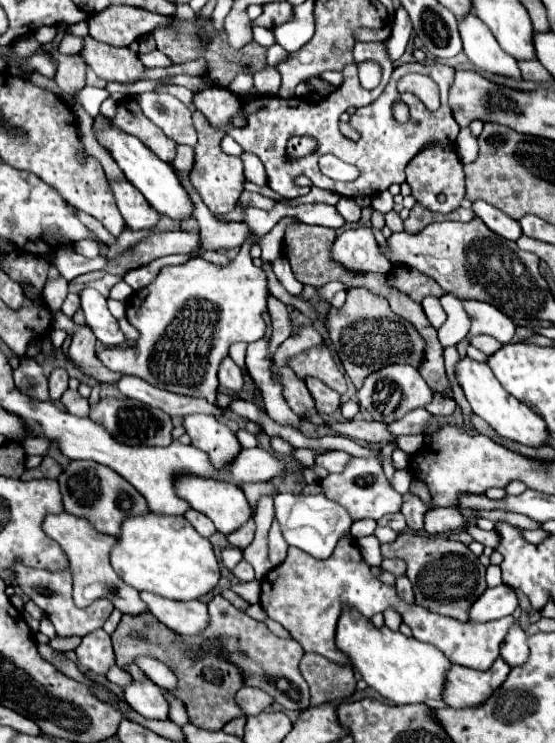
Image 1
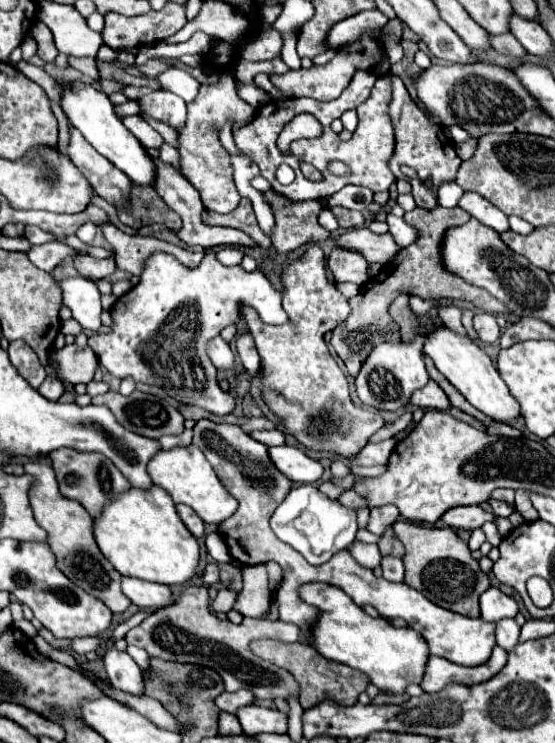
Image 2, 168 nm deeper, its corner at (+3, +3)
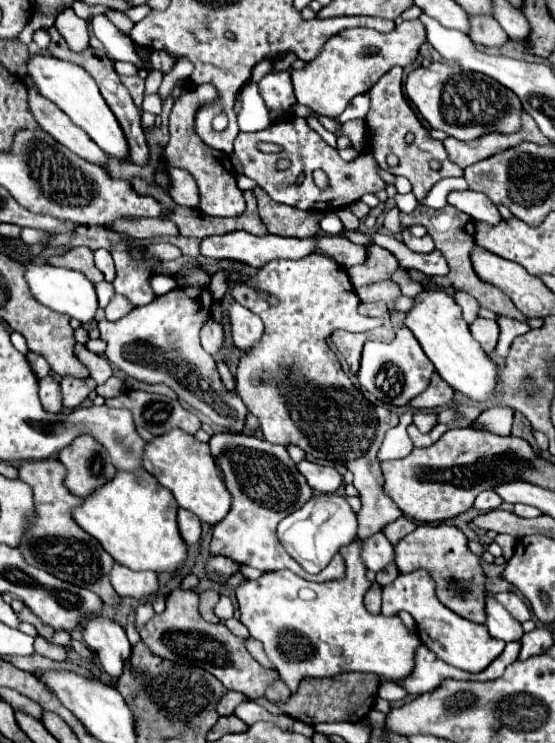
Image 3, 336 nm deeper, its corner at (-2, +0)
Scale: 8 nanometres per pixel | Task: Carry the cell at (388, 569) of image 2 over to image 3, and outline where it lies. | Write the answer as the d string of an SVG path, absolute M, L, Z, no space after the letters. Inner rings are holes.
M375 533L373 537L367 537L363 541L363 553L361 555L363 555L365 567L375 571L375 573L385 569L387 565L395 563L393 545L387 541L387 537L383 533Z

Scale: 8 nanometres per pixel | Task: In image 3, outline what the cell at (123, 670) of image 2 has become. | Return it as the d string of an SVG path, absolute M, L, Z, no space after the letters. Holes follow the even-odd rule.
M91 617L83 625L85 643L95 651L101 667L117 679L117 673L123 671L125 661L131 657L131 645L127 641L125 629L105 617Z

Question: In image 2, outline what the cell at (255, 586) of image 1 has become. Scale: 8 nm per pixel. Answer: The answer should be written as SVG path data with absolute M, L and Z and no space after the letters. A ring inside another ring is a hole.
M222 588L216 596L216 600L212 602L212 610L214 612L222 612L222 614L228 614L232 610L232 604L236 600L236 594L230 590L230 588Z

